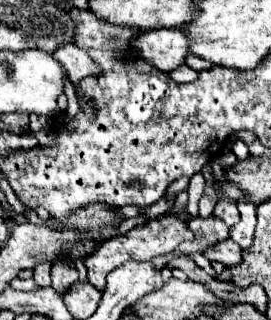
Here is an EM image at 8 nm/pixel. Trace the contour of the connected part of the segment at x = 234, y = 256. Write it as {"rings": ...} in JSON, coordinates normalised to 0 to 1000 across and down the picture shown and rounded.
{"rings":[[[841,744],[841,756],[804,756],[797,769],[782,769],[782,781],[753,781],[753,800],[775,819],[797,813],[797,819],[819,819],[827,831],[863,831],[893,806],[886,788],[893,788],[893,775]]]}

